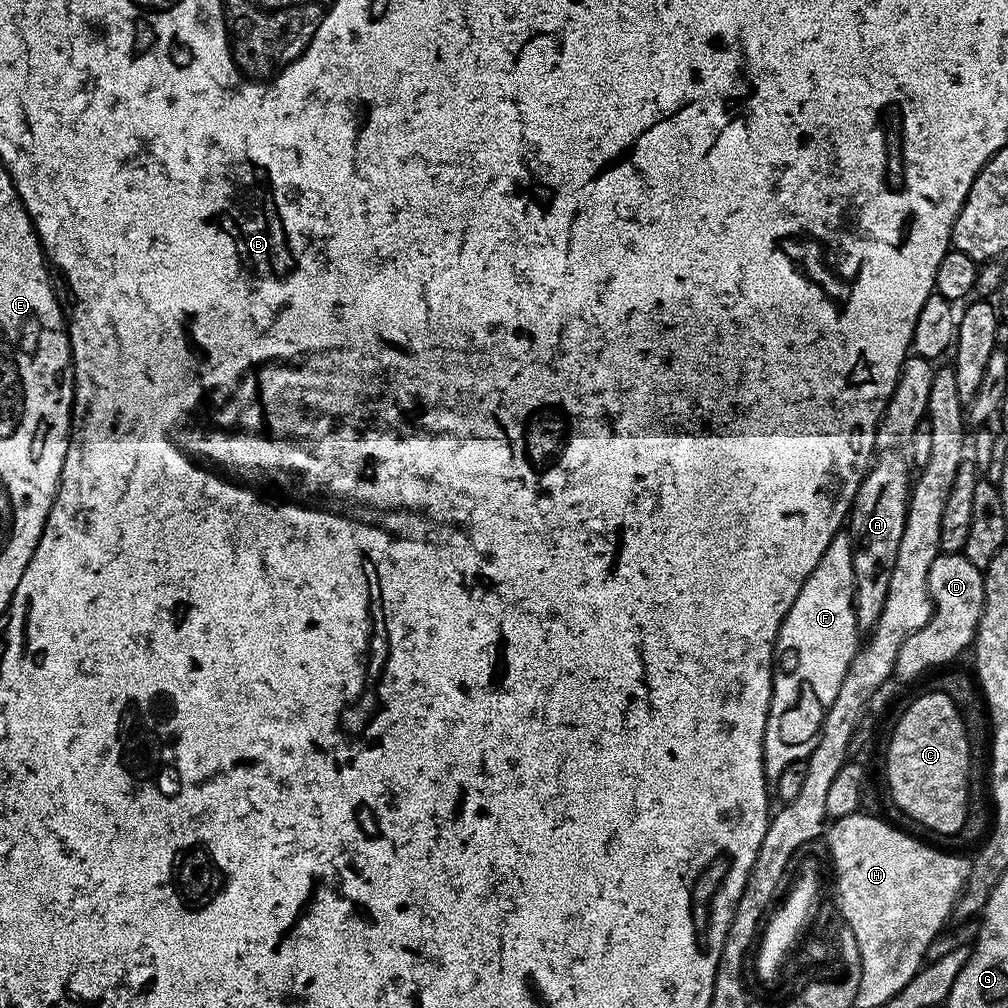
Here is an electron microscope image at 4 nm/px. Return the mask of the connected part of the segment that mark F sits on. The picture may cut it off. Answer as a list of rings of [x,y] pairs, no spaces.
[[[841,530],[830,546],[826,546],[822,558],[818,558],[818,566],[814,566],[810,578],[806,578],[802,590],[798,590],[798,598],[794,598],[794,606],[790,606],[776,635],[772,704],[764,731],[764,775],[769,781],[775,782],[790,762],[807,761],[820,735],[826,710],[830,710],[830,702],[838,698],[838,686],[842,686],[842,678],[846,678],[848,667],[856,657],[857,647],[856,611],[852,609],[852,538]]]

